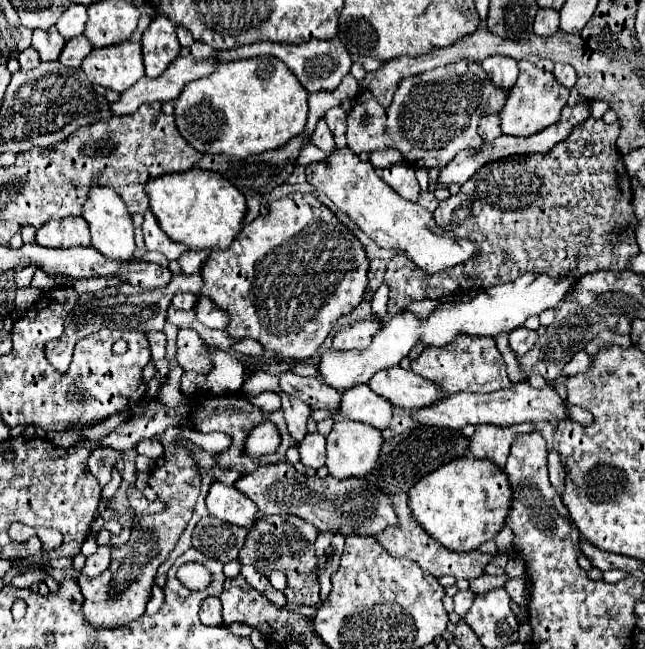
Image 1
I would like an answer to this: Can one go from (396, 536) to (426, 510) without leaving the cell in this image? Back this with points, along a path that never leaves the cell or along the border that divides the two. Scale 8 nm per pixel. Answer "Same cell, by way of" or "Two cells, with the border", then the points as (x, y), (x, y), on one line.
Two cells, with the border (408, 493), (408, 504), (415, 521), (435, 541), (441, 543), (448, 550), (456, 551), (457, 553), (478, 550)

